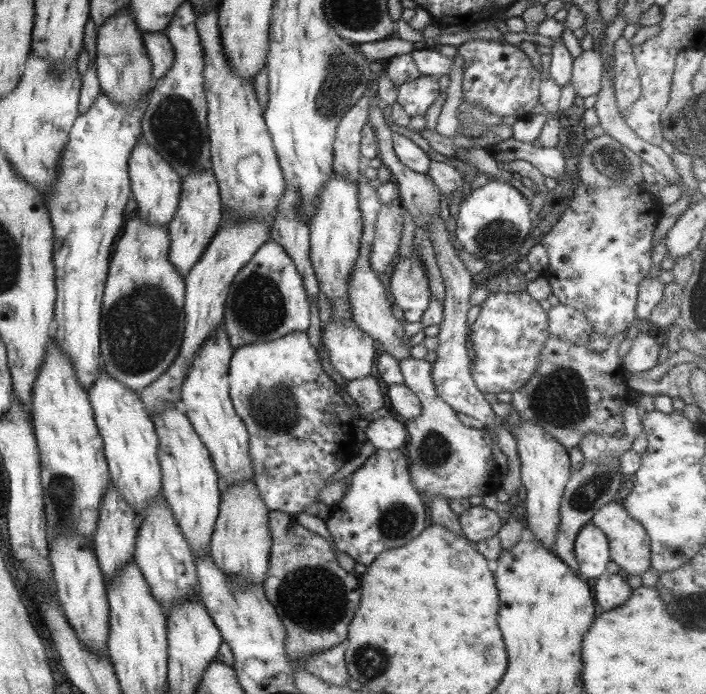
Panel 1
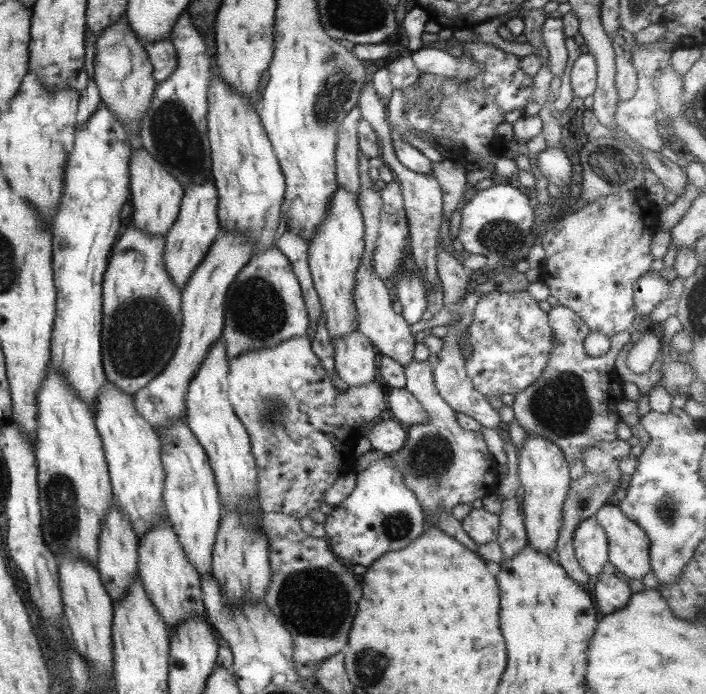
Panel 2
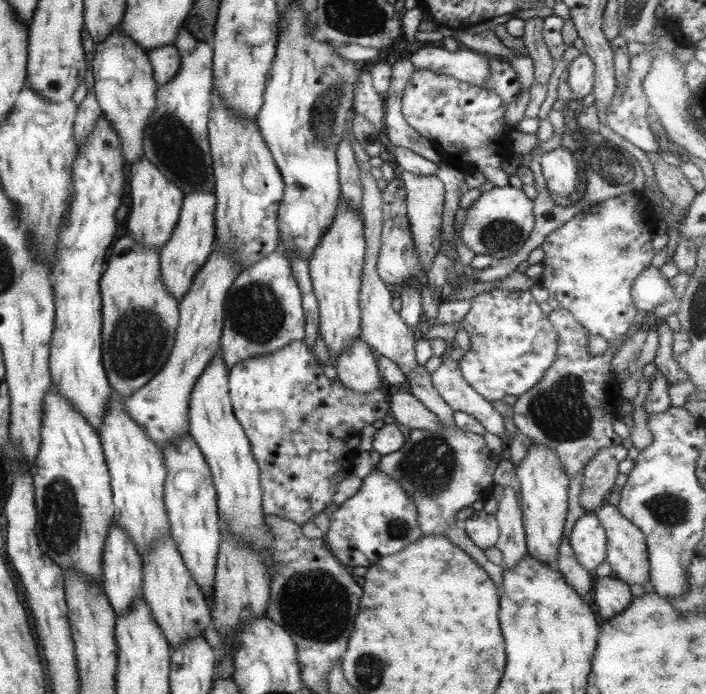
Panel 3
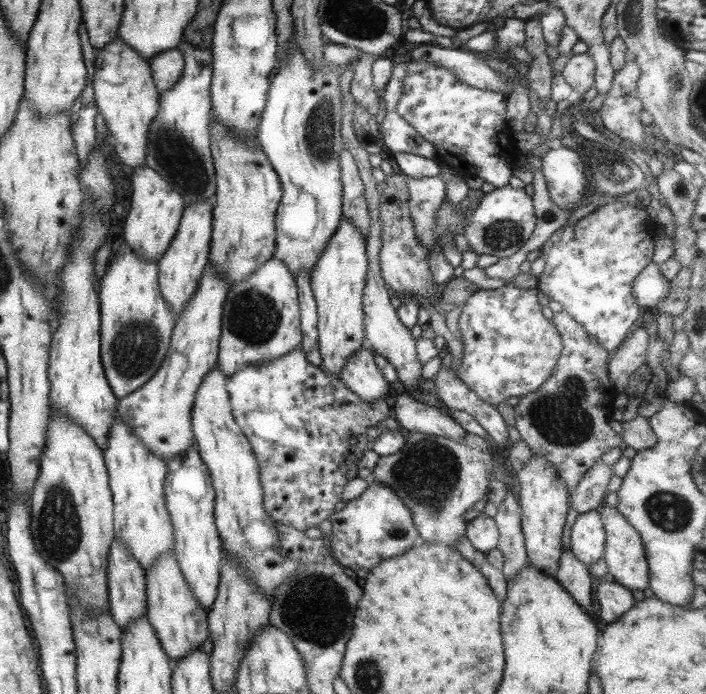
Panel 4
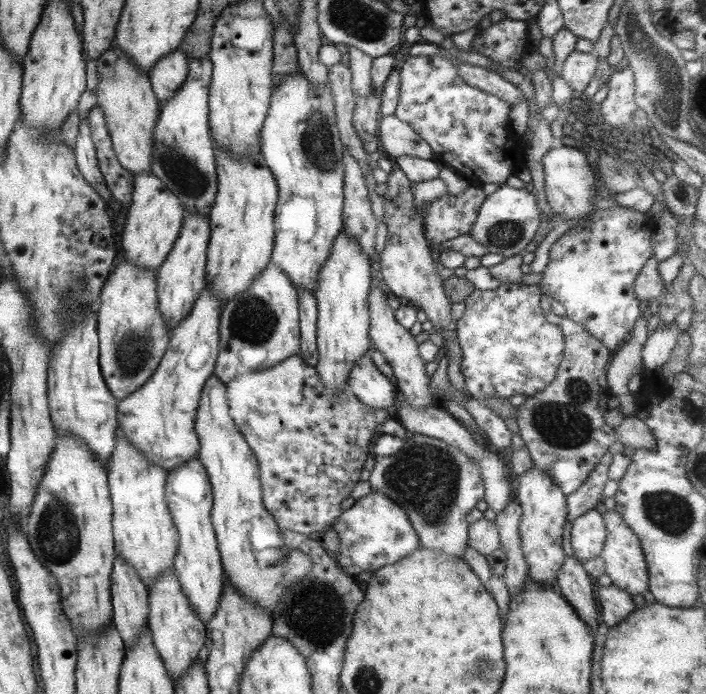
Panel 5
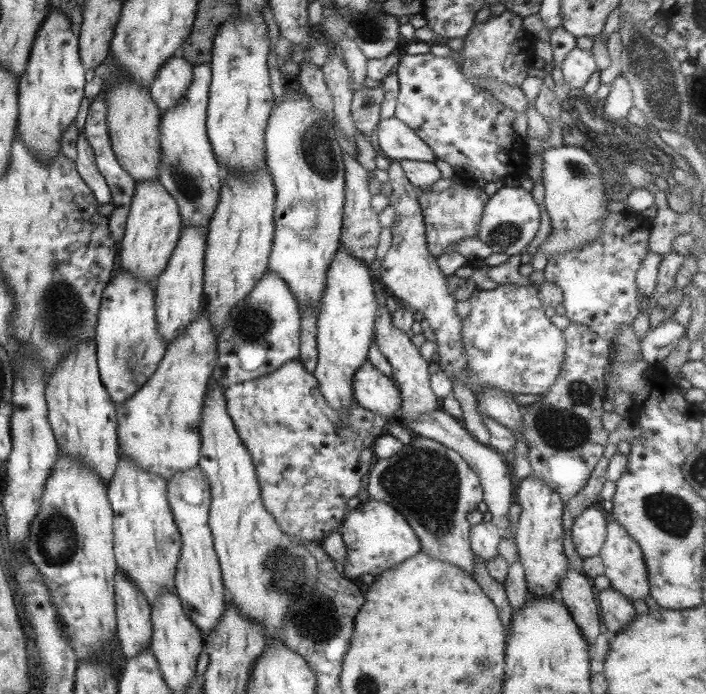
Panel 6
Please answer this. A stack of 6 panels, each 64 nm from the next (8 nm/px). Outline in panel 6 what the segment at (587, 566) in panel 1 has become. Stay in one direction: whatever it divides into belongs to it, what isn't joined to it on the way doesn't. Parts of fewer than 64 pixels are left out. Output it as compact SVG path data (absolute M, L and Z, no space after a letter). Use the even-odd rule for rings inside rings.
M599 505L587 506L574 518L570 532L574 550L582 559L597 556L606 535L605 512Z

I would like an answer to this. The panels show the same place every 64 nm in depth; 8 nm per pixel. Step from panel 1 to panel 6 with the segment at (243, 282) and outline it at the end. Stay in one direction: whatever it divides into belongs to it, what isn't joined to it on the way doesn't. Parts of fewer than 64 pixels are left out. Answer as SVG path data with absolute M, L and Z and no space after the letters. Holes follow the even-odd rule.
M266 272L249 291L247 297L243 298L237 306L229 310L227 319L220 334L216 336L216 361L211 372L211 380L217 382L223 389L257 378L261 375L271 373L285 362L298 358L298 348L300 341L300 310L297 308L295 297L289 292L289 287L285 281L277 276L277 273Z

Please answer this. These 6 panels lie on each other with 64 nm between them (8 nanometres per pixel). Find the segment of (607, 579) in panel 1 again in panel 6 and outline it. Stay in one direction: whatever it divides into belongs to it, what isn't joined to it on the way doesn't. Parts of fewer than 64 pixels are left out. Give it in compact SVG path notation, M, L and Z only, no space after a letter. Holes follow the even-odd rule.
M611 588L603 589L597 594L598 615L606 627L607 635L617 633L629 626L635 619L635 610L625 595Z

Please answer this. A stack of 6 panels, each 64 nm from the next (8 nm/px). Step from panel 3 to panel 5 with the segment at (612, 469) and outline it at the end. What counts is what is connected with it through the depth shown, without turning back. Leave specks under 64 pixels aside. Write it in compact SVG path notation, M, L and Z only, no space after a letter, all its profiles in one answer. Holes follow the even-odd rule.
M605 453L595 468L589 472L583 484L565 498L567 511L565 520L573 522L573 519L585 514L585 511L600 507L603 487L608 479L611 456L610 453Z

